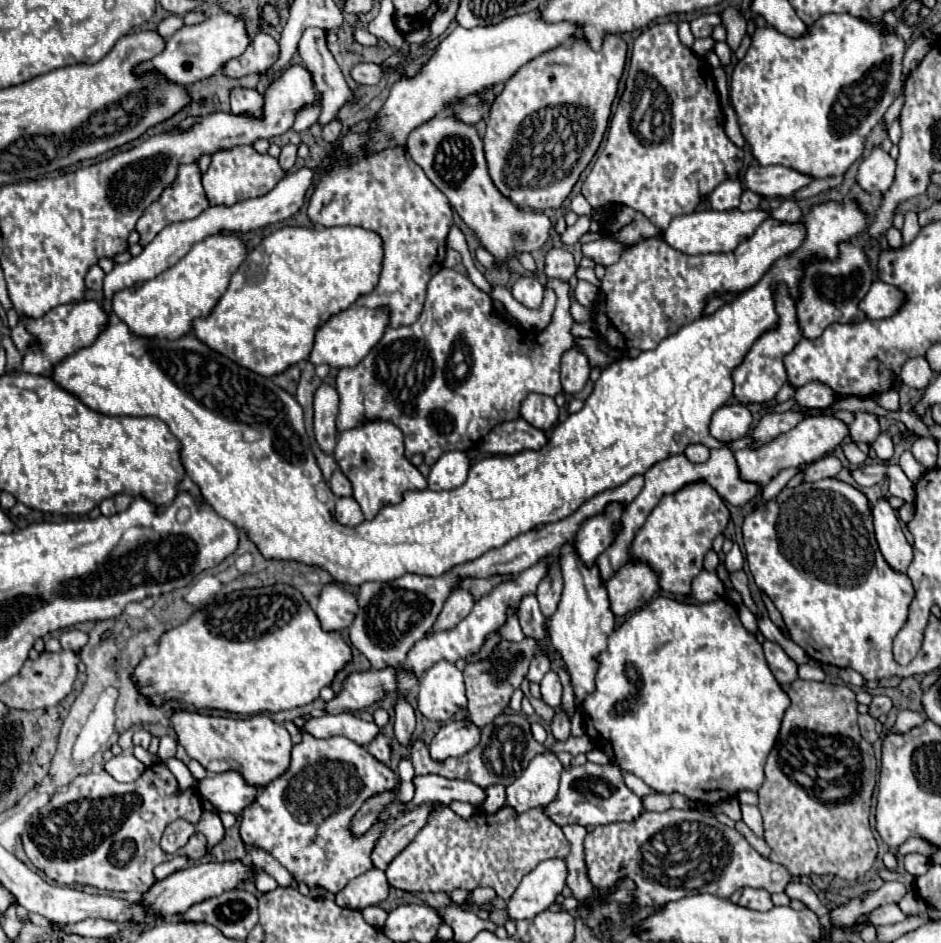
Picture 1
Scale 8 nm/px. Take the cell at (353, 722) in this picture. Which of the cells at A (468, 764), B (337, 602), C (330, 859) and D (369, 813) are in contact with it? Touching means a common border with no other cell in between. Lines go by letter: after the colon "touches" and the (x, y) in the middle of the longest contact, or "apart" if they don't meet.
A: apart
B: apart
C: touches (335, 736)
D: apart

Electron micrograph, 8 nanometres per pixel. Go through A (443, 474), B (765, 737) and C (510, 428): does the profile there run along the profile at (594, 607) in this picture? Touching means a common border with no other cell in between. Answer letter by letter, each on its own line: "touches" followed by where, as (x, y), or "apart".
A: apart
B: touches (598, 669)
C: apart

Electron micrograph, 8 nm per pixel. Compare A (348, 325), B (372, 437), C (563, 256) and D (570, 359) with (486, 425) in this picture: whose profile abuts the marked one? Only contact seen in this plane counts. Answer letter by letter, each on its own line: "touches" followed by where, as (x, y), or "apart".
A: touches (367, 352)
B: touches (382, 420)
C: touches (558, 279)
D: touches (560, 367)

